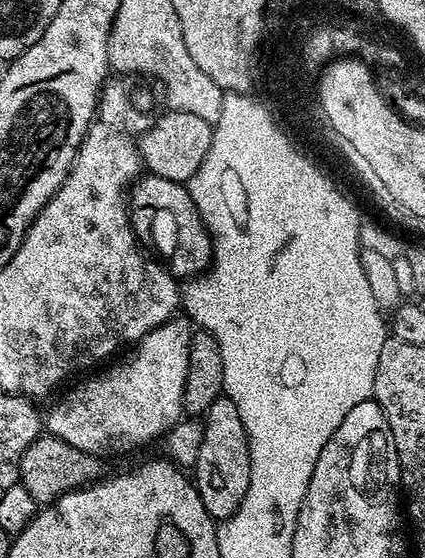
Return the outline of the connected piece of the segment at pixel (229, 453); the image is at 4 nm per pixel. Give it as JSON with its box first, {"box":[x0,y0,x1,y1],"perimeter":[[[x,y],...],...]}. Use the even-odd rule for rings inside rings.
{"box":[193,396,251,520],"perimeter":[[[225,396],[213,400],[207,413],[202,415],[201,421],[205,437],[201,440],[201,453],[197,455],[193,467],[193,481],[201,496],[201,504],[205,504],[205,512],[209,512],[211,517],[216,520],[222,520],[233,516],[233,512],[237,512],[241,500],[245,500],[245,492],[249,492],[251,457],[249,456],[247,433],[245,432],[245,424],[241,424],[241,416],[237,412],[237,407],[233,405],[233,400],[229,400]]]}

